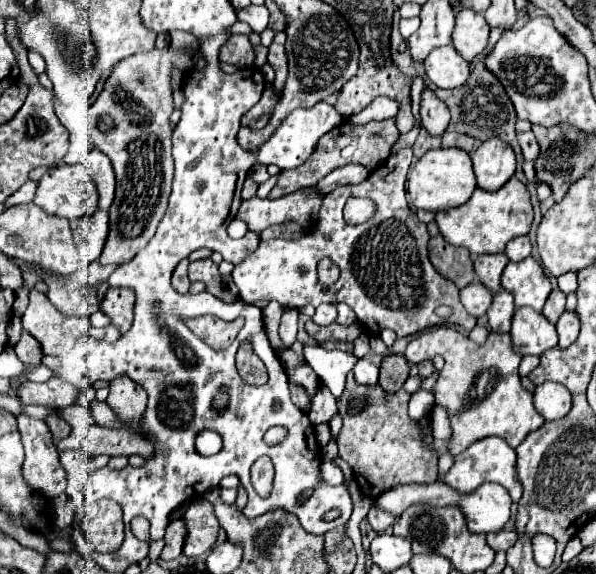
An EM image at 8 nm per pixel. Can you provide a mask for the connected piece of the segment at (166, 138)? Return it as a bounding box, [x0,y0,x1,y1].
[89,47,193,265]

